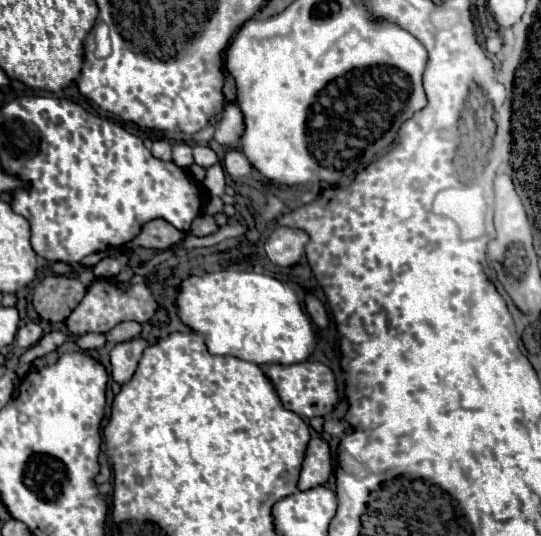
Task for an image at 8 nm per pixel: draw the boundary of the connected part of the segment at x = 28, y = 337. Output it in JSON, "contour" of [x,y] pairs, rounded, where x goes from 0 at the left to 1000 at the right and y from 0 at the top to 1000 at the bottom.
{"contour":[[[48,603],[48,606],[41,606],[37,614],[33,614],[33,629],[30,629],[30,640],[33,640],[33,647],[41,647],[41,651],[55,651],[55,647],[63,647],[74,632],[78,632],[78,610],[70,606],[70,603]]]}

